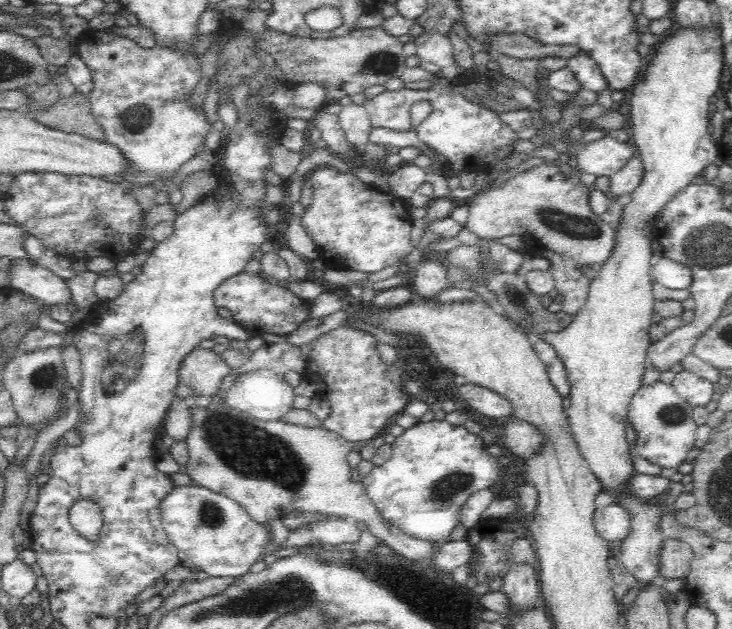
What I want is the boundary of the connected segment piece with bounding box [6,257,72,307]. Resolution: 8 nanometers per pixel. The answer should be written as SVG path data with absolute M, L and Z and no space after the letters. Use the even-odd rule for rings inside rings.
M17 258L7 266L9 284L47 305L66 305L69 307L71 292L66 281L54 272L34 265L24 258Z

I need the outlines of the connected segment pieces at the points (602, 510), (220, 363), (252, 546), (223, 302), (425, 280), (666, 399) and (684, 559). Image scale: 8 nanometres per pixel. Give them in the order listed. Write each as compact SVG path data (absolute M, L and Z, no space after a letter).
M618 504L598 507L593 514L595 529L606 540L621 540L629 535L631 516L625 508Z
M196 348L184 358L179 381L190 388L196 397L221 395L231 379L232 369L214 350Z
M190 484L175 486L161 502L161 525L166 538L177 548L180 563L193 574L206 572L210 577L235 578L248 573L250 566L264 556L270 545L270 534L237 502L202 486Z
M246 271L227 278L213 294L214 304L218 308L230 310L234 321L251 335L271 333L288 336L308 319L308 300L300 298L290 289L274 285L258 275L250 275Z
M424 259L416 267L416 276L409 285L415 297L425 300L435 300L436 296L449 288L447 268L440 261Z
M656 382L652 386L642 386L632 398L627 422L630 434L635 439L636 452L662 469L676 468L686 462L686 454L694 448L697 423L693 419L694 407L681 400L672 383Z
M666 538L658 556L661 580L684 578L692 559L693 552L689 544L676 538Z

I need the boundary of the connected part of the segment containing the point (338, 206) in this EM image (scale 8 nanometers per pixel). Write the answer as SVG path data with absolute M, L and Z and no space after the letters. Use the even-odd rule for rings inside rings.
M329 165L308 173L313 189L312 204L302 213L302 227L316 243L319 259L326 268L378 272L398 264L414 249L410 244L412 217L405 200L381 192Z

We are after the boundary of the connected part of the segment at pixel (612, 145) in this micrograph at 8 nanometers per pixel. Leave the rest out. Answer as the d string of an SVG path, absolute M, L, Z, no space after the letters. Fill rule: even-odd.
M606 136L582 145L577 152L577 172L609 177L617 173L636 154L630 141L619 142Z

